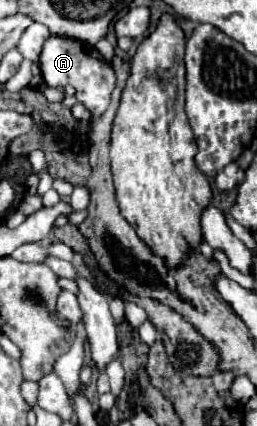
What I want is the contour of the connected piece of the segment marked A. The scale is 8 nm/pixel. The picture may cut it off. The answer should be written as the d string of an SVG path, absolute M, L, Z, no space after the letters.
M50 36L40 54L40 70L44 82L52 88L64 88L66 84L72 84L76 88L76 100L84 104L92 116L100 116L108 108L110 94L116 84L116 76L110 64L94 50L94 46L86 44L84 50L84 44L78 40Z

